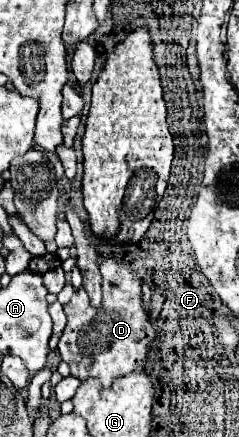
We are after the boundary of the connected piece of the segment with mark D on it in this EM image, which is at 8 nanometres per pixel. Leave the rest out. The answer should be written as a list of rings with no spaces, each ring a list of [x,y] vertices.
[[[112,258],[100,264],[100,272],[104,272],[102,308],[92,308],[84,290],[74,292],[72,300],[64,306],[68,324],[58,342],[58,350],[62,360],[70,366],[70,374],[74,378],[80,382],[94,378],[100,380],[102,388],[110,388],[116,378],[126,376],[132,370],[140,370],[148,352],[148,344],[154,340],[154,328],[150,324],[148,312],[140,304],[142,292],[136,274]]]

